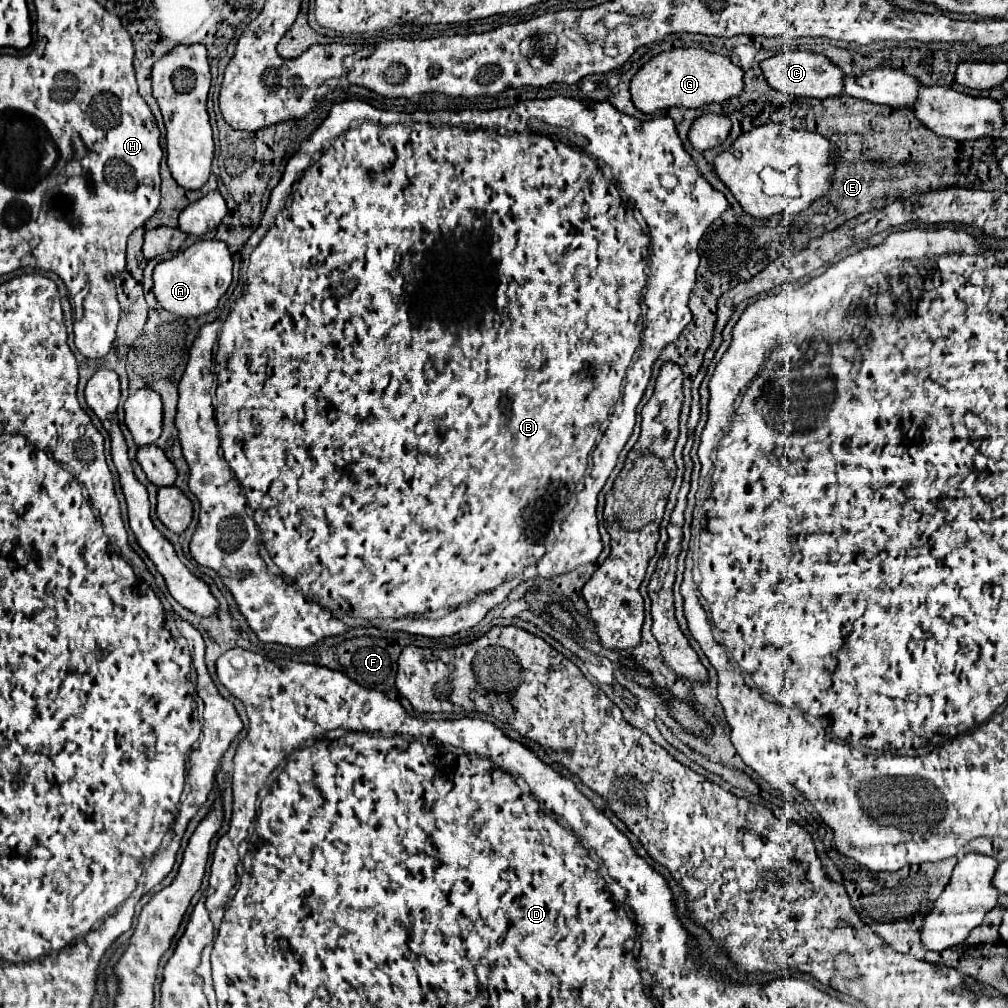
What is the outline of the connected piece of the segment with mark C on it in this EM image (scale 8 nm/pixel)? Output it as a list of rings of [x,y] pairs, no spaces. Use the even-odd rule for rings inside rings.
[[[779,52],[759,64],[763,78],[771,88],[785,94],[807,96],[807,98],[829,98],[843,94],[843,72],[823,54],[813,52]]]

